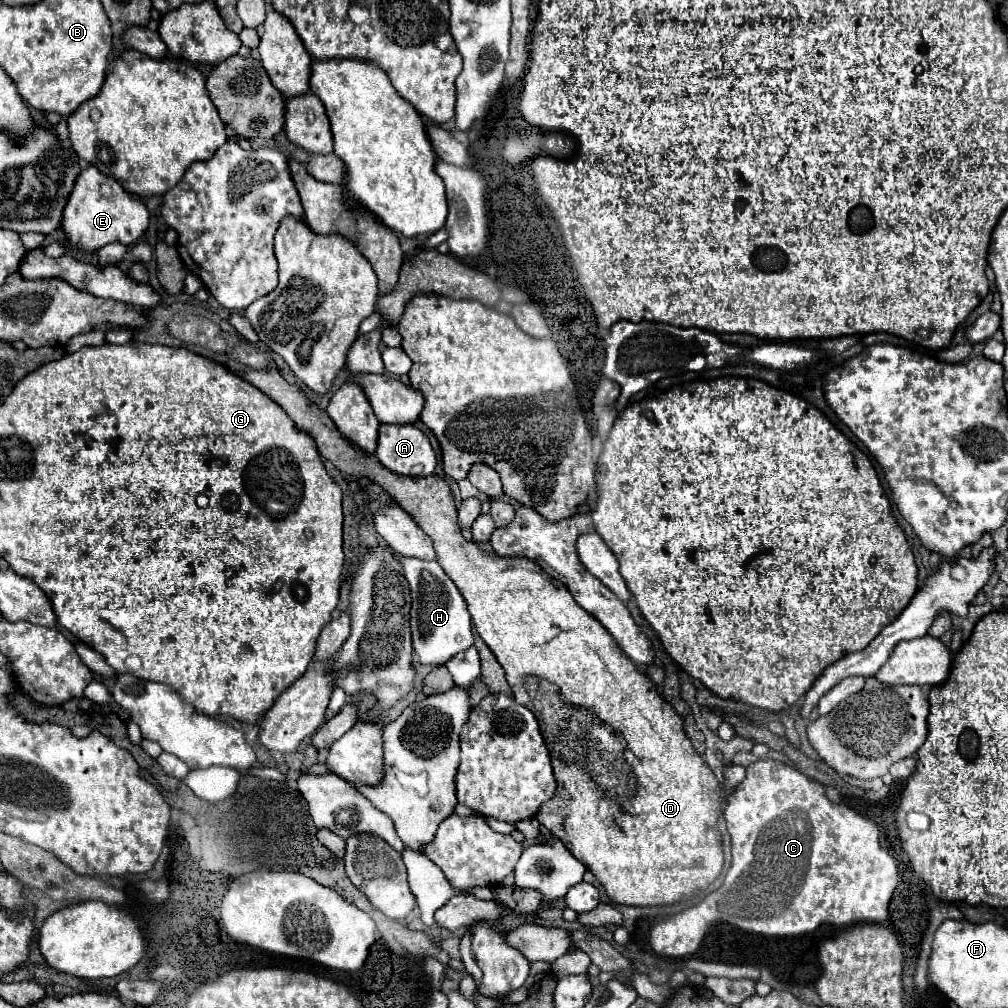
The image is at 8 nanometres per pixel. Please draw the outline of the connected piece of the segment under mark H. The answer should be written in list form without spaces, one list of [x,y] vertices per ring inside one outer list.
[[[396,552],[392,554],[402,564],[404,576],[410,584],[410,596],[412,596],[410,628],[412,628],[414,652],[422,664],[442,666],[456,652],[464,652],[464,648],[470,648],[474,642],[472,620],[466,610],[466,600],[462,598],[456,584],[448,578],[448,574],[442,570],[442,566],[436,560],[426,562],[418,558],[406,558]]]

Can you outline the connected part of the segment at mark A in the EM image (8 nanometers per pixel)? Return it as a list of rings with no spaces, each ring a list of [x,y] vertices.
[[[380,424],[376,456],[390,472],[400,476],[430,476],[436,468],[436,452],[414,424]]]

